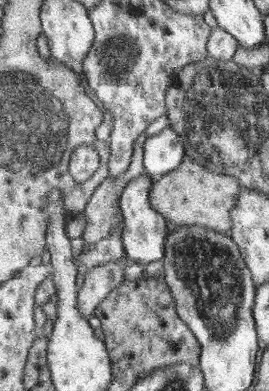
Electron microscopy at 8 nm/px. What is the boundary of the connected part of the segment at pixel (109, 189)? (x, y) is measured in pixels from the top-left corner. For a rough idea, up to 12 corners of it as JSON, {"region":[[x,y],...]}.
{"region":[[146,133],[134,146],[131,165],[109,177],[91,198],[84,249],[124,225],[120,201],[129,182],[146,171]]}

